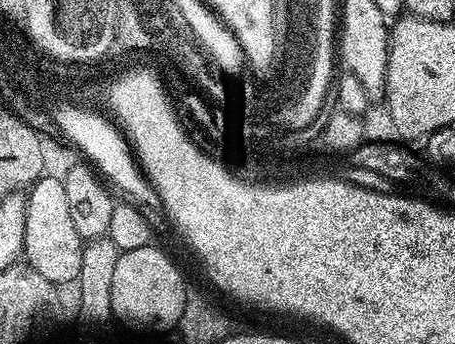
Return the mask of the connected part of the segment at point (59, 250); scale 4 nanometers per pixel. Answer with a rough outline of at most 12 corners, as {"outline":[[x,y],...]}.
{"outline":[[44,174],[26,193],[22,255],[57,286],[78,281],[85,241],[65,186]]}

